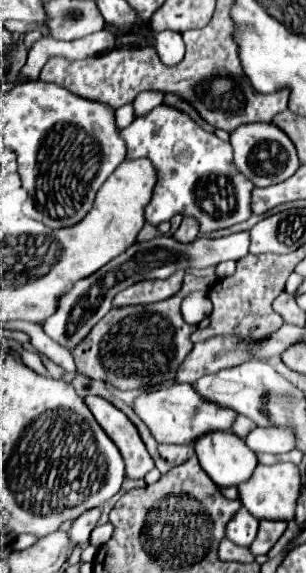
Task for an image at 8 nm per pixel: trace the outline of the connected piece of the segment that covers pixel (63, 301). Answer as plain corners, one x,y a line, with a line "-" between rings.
248,231
232,233
226,237
218,237
218,239
196,237
190,243
180,243
174,235
160,235
152,241
134,243
122,255
106,263
100,271
92,273
88,279
76,281
72,291
60,297
56,313
44,321
44,333
52,337
56,343
60,343
62,347
66,347
68,351
72,351
72,347
76,347
76,343
80,343
80,339
84,339
84,335
88,335
88,331
112,309
110,301
118,291
144,279
168,279
176,271
192,273
192,271
214,269
222,261
228,261
228,259
238,261
244,255
248,255
248,245
250,245

